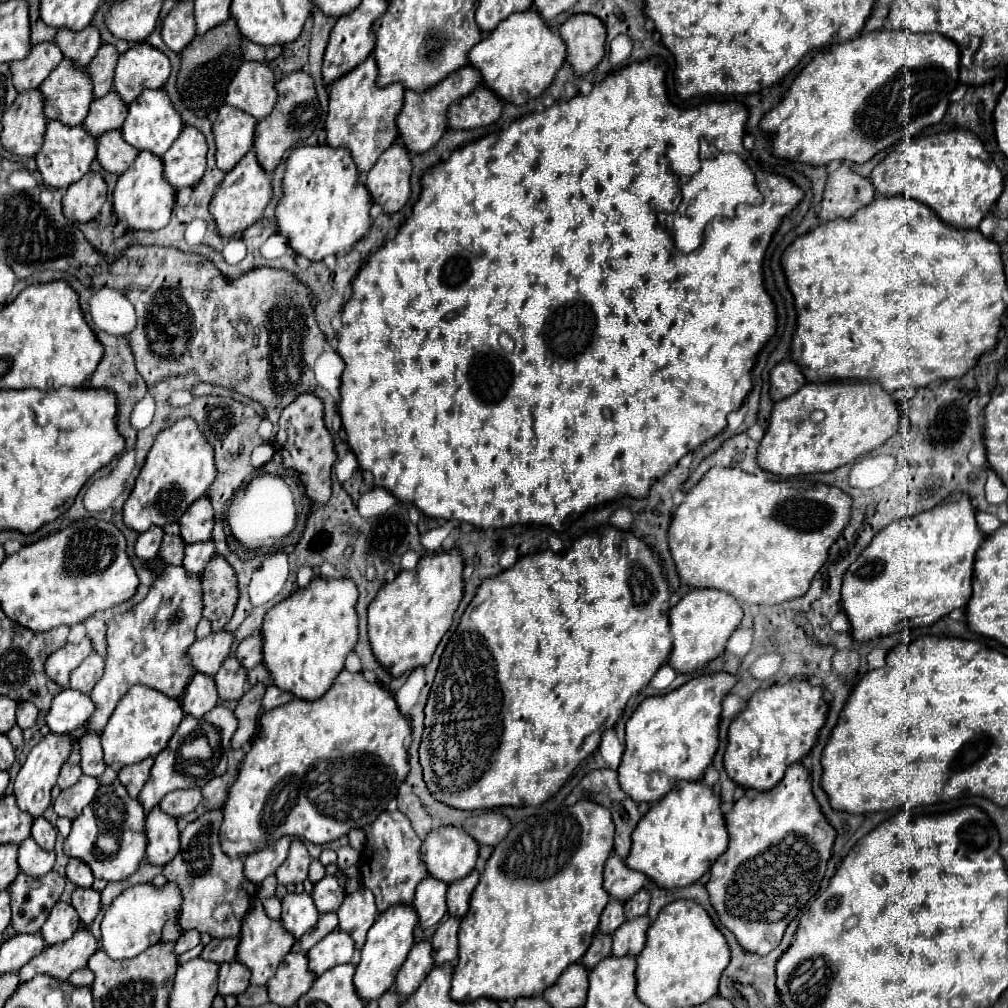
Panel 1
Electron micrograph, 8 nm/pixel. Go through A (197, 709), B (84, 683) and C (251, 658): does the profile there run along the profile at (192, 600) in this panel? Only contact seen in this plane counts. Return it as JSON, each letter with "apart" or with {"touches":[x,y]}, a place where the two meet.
{"A":{"touches":[186,686]},"B":{"touches":[99,677]},"C":"apart"}

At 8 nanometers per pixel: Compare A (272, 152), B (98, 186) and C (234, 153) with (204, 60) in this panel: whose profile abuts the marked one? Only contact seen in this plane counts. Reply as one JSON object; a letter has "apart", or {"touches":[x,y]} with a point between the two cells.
{"A":"apart","B":"apart","C":{"touches":[217,109]}}

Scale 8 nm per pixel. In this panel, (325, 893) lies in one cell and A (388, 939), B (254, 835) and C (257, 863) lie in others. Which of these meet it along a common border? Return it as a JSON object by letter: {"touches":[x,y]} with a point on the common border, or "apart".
{"A":"apart","B":"apart","C":"apart"}

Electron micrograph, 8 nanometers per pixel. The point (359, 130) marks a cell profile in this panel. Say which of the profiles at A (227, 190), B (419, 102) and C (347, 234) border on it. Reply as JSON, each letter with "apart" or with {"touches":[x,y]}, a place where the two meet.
{"A":"apart","B":{"touches":[397,116]},"C":{"touches":[350,155]}}

